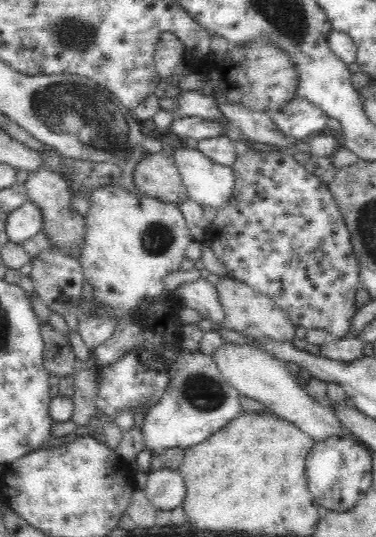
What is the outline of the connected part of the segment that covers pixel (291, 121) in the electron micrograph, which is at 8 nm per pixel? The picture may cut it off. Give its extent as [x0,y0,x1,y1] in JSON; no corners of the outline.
[266,97,327,141]

